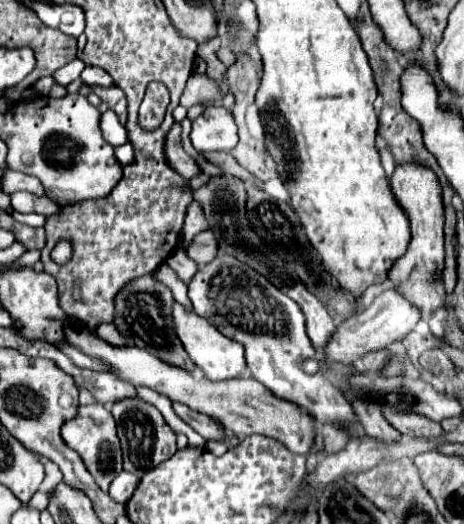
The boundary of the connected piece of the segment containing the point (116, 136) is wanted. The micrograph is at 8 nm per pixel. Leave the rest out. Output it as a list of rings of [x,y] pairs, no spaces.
[[[108,109],[106,113],[102,113],[102,123],[100,123],[100,127],[102,127],[104,139],[106,139],[112,147],[122,145],[122,143],[128,141],[128,139],[126,139],[126,129],[124,129],[124,125],[118,121],[118,115],[116,115],[112,109]]]

